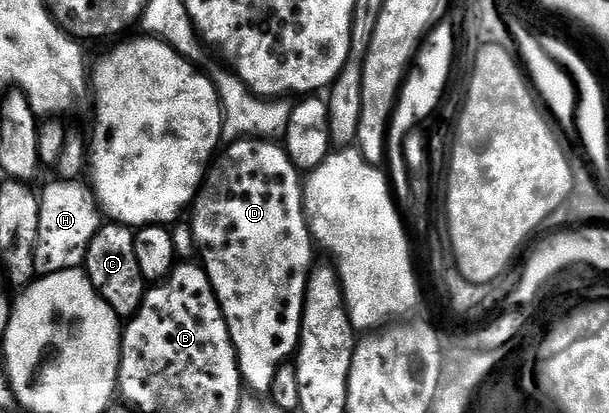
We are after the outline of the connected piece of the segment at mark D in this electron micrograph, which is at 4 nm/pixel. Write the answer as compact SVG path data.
M240 139L226 148L214 158L190 206L191 237L199 248L198 260L227 320L244 386L255 392L252 394L267 395L277 369L290 362L299 348L307 281L311 278L311 260L317 249L303 210L301 173L290 161L284 146L271 139Z

